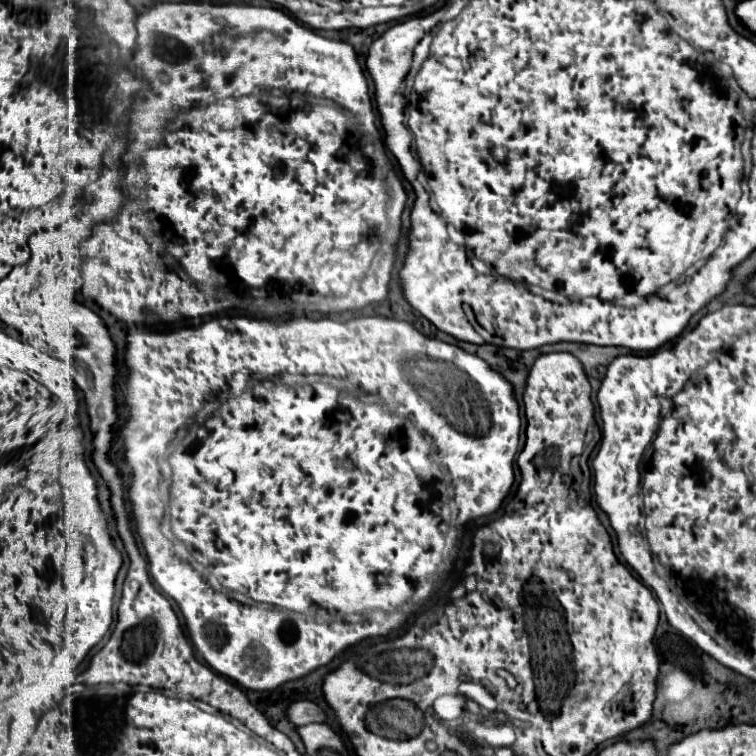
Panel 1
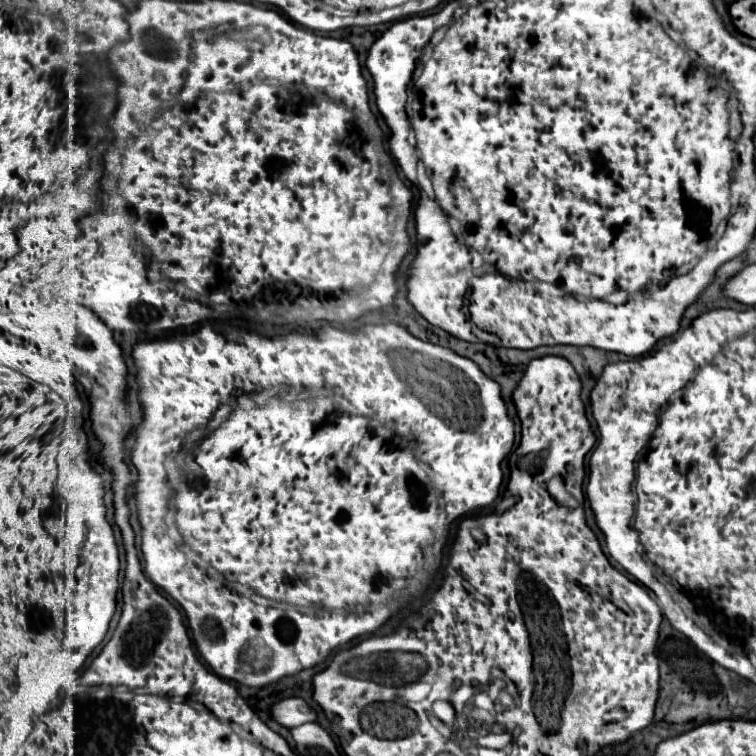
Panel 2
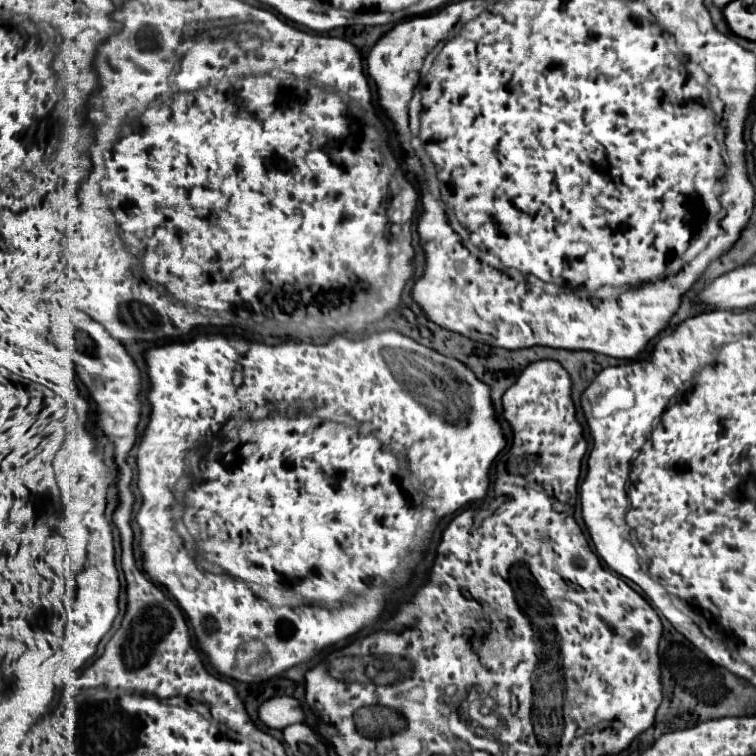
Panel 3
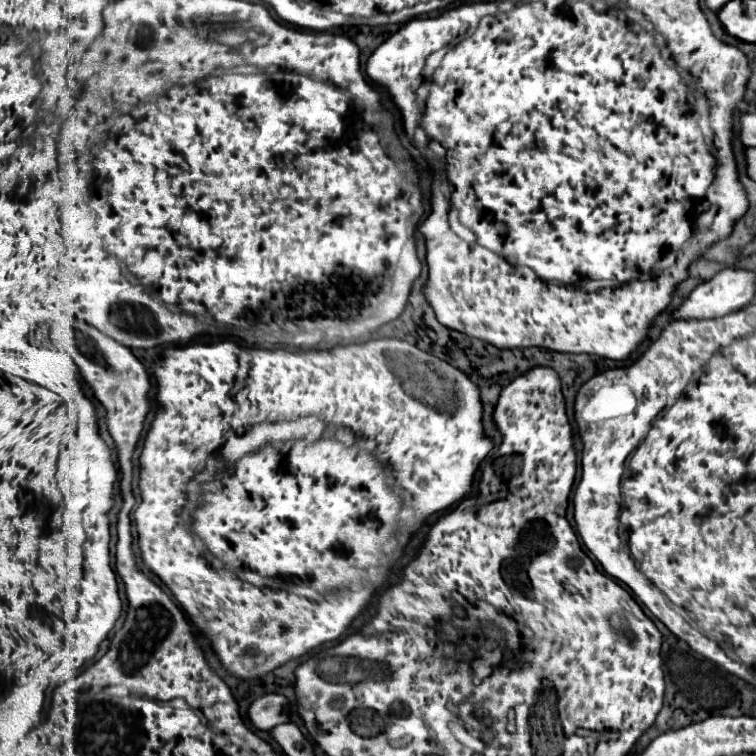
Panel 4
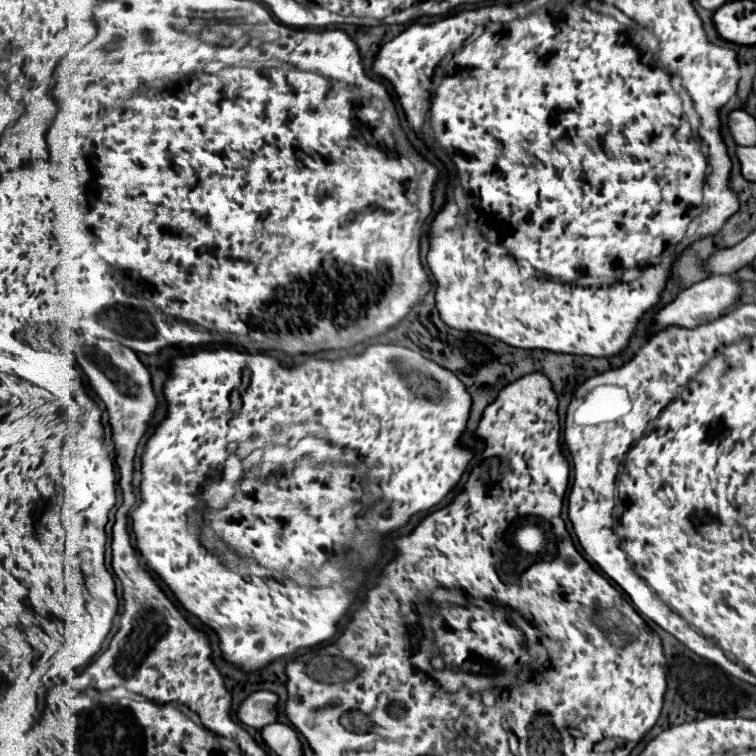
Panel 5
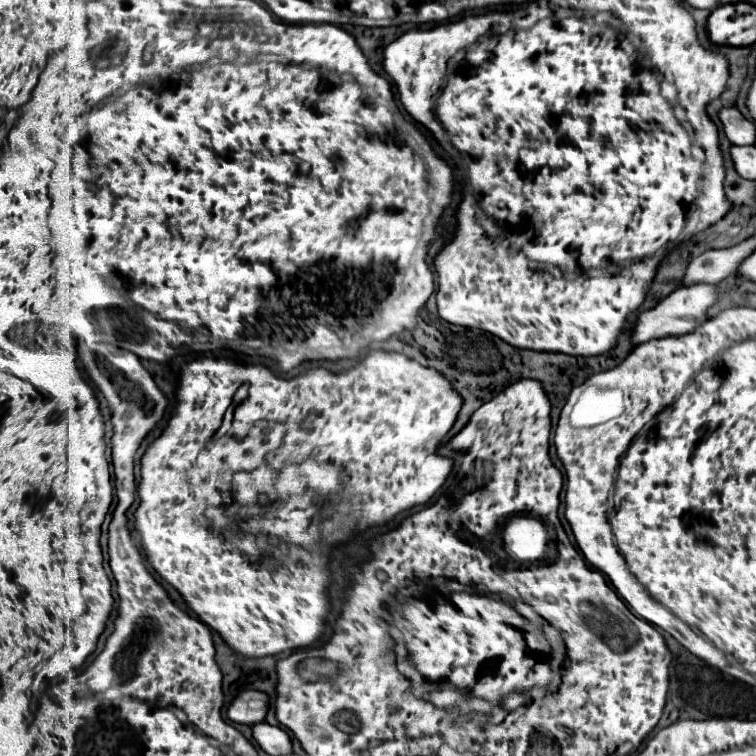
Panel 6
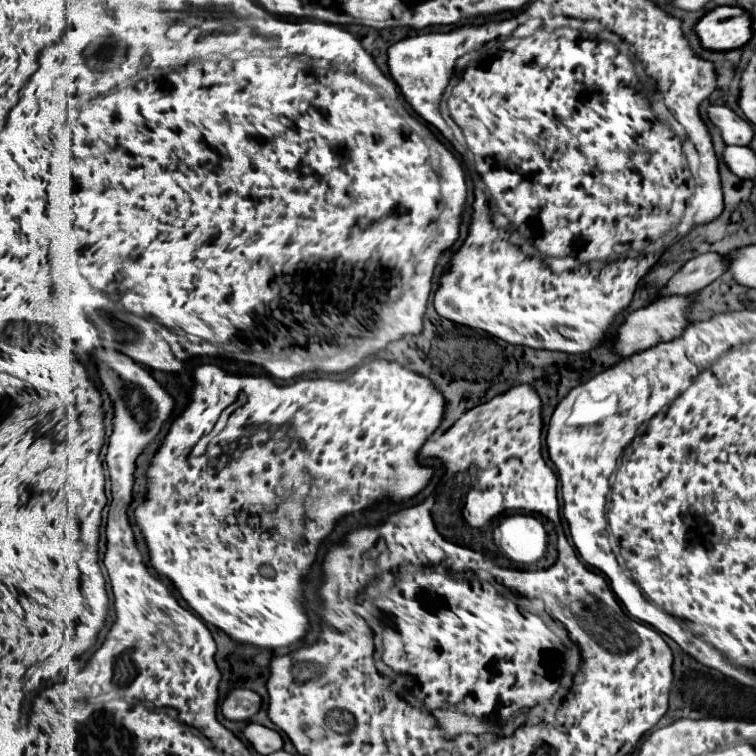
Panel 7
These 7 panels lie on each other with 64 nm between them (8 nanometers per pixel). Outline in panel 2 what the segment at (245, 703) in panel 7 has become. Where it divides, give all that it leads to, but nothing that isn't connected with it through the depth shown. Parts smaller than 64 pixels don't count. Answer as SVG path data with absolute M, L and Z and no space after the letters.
M284 698L270 708L270 716L284 728L294 728L316 720L316 712L302 698Z

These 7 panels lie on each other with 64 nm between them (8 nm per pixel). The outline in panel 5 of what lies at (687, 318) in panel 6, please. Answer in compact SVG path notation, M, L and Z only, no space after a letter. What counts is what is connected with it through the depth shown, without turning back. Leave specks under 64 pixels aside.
M712 276L706 280L700 280L692 286L688 286L686 290L682 290L670 304L666 304L664 308L660 308L654 316L652 316L652 326L650 326L650 334L662 332L670 326L680 326L680 328L696 328L704 322L712 322L716 320L722 310L726 310L728 306L732 306L736 300L740 298L740 286L732 276Z

